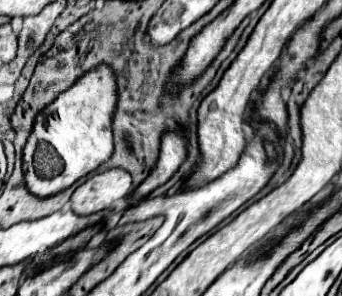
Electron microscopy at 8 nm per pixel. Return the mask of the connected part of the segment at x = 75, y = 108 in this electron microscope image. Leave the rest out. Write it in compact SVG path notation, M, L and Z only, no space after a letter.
M100 65L90 73L82 75L68 91L60 93L54 103L50 103L34 121L34 129L26 143L26 149L54 149L50 151L52 177L42 179L32 161L24 161L24 179L30 195L46 199L74 185L78 179L92 173L100 163L104 163L114 149L112 143L112 113L116 107L116 83L112 69Z

